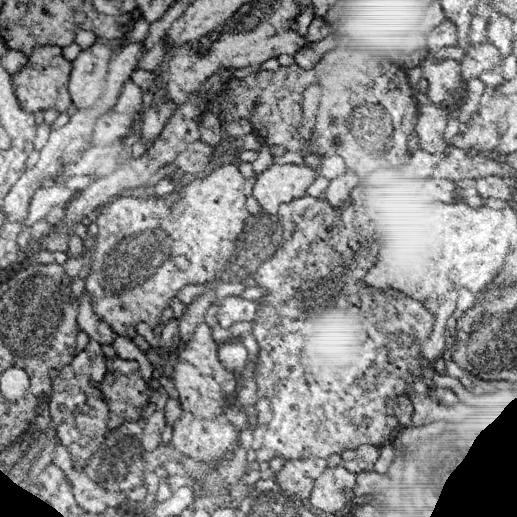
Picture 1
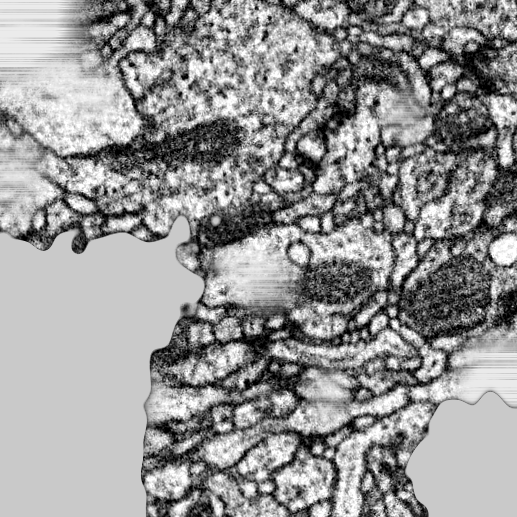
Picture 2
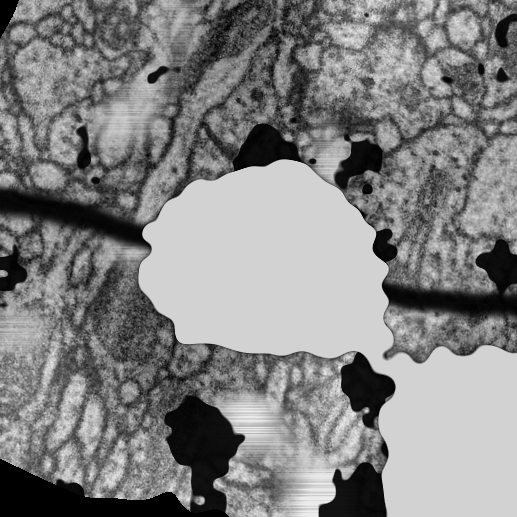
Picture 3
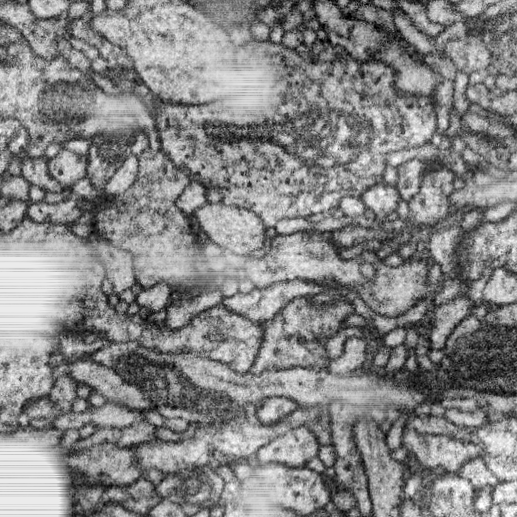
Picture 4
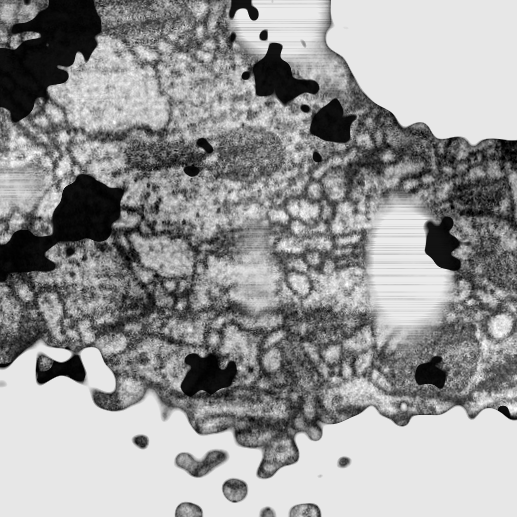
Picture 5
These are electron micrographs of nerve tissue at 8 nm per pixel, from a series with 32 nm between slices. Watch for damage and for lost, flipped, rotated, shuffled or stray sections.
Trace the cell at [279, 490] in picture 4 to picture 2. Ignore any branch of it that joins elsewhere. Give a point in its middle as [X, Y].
[308, 480]

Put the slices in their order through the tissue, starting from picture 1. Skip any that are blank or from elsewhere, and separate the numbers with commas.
1, 2, 5, 3, 4

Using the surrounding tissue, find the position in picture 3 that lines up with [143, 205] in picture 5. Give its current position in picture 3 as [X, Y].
[392, 163]

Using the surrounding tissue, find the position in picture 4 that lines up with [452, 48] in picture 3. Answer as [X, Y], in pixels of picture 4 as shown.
[89, 171]

